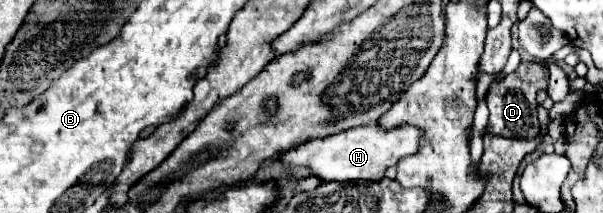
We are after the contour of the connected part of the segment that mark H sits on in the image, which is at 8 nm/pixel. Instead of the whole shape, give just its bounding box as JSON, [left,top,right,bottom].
[278,124,422,182]

